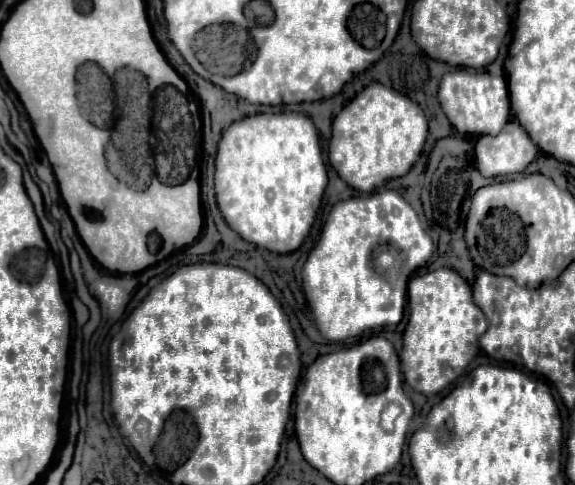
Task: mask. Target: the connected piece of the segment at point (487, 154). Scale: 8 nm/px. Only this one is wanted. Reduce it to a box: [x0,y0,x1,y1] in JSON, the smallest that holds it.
[475,121,537,177]

